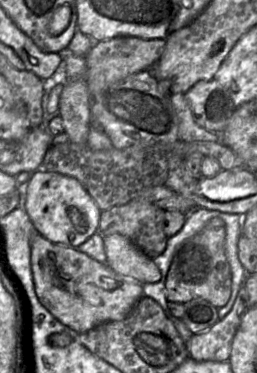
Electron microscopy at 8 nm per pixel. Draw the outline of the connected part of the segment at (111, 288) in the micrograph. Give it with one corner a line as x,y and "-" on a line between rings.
38,232
31,239
31,267
35,291
42,305
62,324
78,333
126,318
143,297
143,288
134,278
119,275
77,248
53,243

